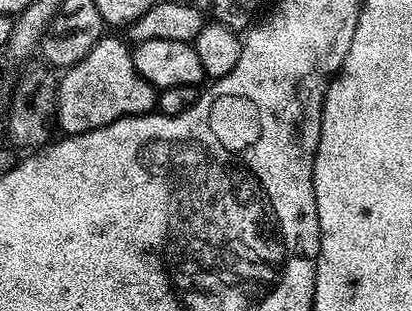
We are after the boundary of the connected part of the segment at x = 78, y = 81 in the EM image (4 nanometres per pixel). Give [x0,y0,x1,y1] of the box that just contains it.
[56,34,158,134]

